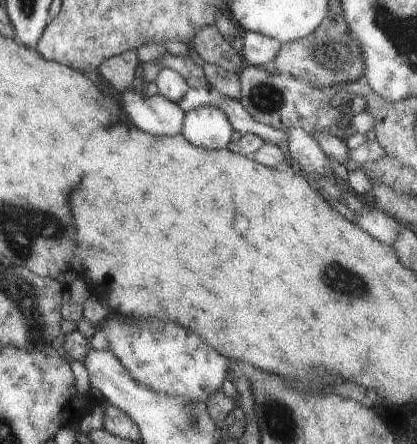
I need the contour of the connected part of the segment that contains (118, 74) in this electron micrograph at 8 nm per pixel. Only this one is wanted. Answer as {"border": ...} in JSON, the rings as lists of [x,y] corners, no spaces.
{"border":[[[130,49],[104,60],[97,66],[95,72],[119,94],[124,90],[131,89],[131,82],[134,80],[134,72],[136,72],[139,62],[136,51]]]}

